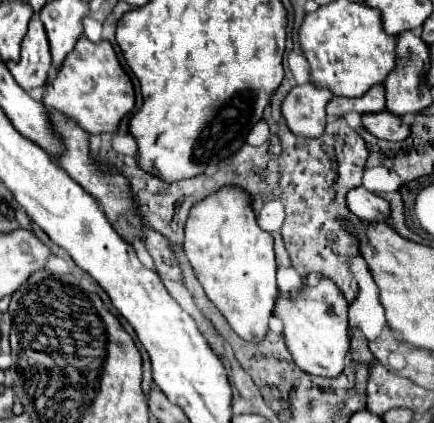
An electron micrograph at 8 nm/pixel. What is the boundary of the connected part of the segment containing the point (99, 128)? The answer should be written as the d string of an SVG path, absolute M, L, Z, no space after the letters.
M79 37L75 49L57 69L57 75L47 81L43 103L55 111L61 111L65 117L75 119L87 133L113 133L119 121L133 109L135 91L109 41L91 43L89 39Z

